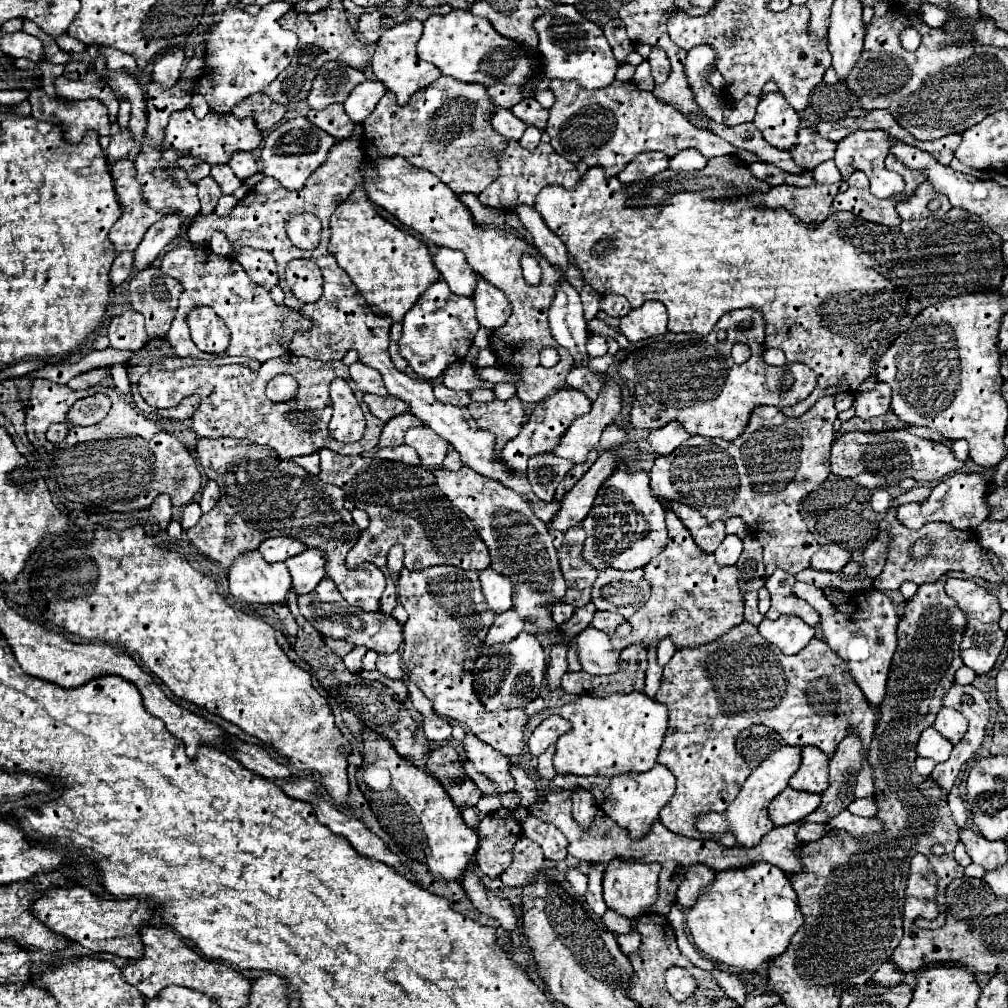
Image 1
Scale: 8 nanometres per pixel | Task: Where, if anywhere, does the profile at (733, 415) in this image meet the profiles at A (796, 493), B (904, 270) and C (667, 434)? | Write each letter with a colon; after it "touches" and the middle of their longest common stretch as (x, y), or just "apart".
A: touches (744, 428)
B: touches (740, 308)
C: touches (677, 422)

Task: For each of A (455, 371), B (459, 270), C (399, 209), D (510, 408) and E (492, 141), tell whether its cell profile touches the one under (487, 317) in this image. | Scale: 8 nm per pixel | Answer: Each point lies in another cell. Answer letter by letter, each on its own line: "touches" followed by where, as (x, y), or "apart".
A: apart
B: touches (475, 287)
C: touches (505, 296)
D: apart
E: apart

